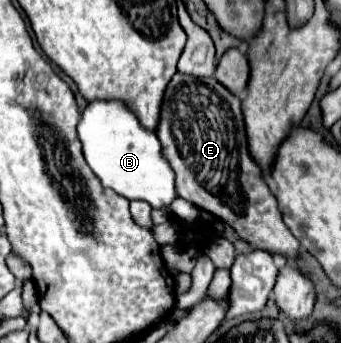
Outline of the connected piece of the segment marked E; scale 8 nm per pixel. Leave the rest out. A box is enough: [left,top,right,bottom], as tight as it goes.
[157,71,299,259]

